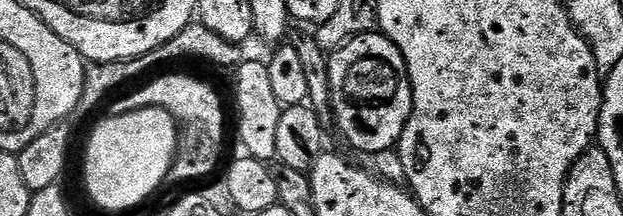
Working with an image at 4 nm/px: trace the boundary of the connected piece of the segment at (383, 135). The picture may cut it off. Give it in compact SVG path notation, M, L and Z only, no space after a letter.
M372 31L357 35L351 38L350 41L346 41L343 45L338 46L338 48L330 54L329 60L328 73L329 83L331 84L331 103L334 109L334 124L337 126L337 129L343 132L344 139L359 153L383 153L386 149L394 150L399 144L399 136L401 135L401 131L405 131L405 123L411 114L411 80L407 74L407 64L401 55L401 51L389 38L383 36L382 32Z

